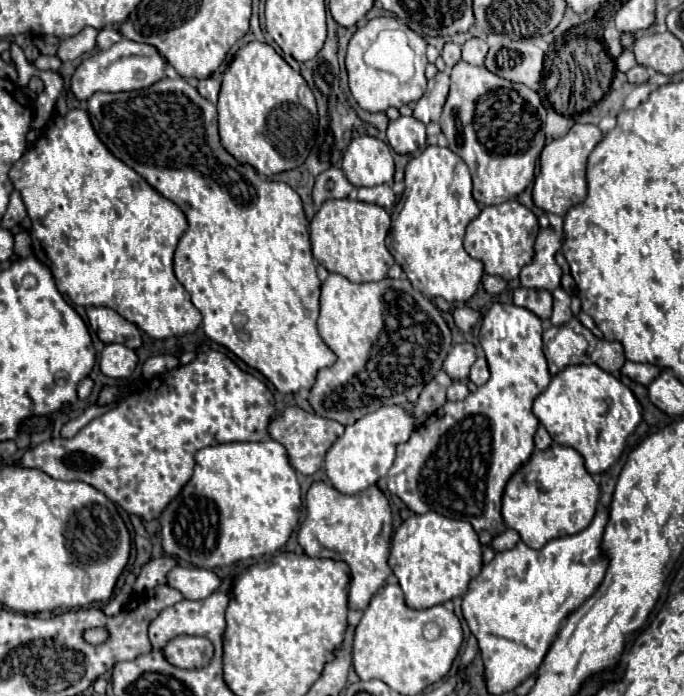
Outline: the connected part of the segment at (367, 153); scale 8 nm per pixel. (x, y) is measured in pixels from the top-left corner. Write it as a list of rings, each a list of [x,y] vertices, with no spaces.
[[[359,136],[343,154],[343,170],[355,188],[391,184],[395,174],[391,148],[379,138]]]

